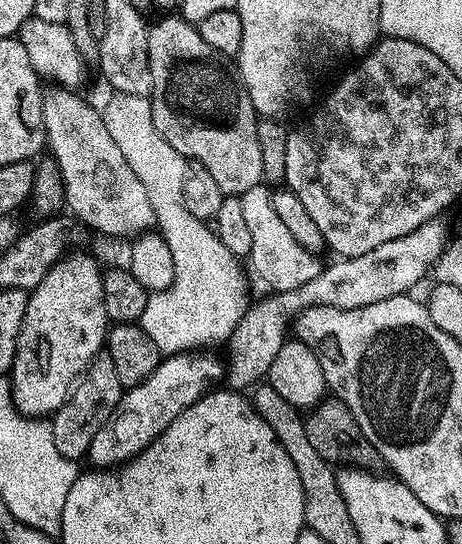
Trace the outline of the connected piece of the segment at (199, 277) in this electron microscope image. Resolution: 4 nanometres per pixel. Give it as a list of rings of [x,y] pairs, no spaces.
[[[115,92],[112,97],[112,100],[101,108],[105,130],[109,130],[109,138],[113,138],[121,154],[125,154],[125,162],[129,162],[133,174],[137,174],[141,186],[145,186],[145,194],[155,211],[155,228],[169,246],[169,254],[173,254],[175,277],[170,288],[148,295],[145,310],[137,323],[145,330],[145,334],[149,334],[149,338],[153,338],[153,346],[157,346],[157,350],[164,357],[175,356],[178,352],[203,350],[208,346],[215,346],[211,344],[217,343],[218,340],[226,341],[230,337],[237,322],[249,307],[247,284],[239,277],[238,272],[240,261],[232,252],[225,250],[225,246],[221,246],[214,231],[204,221],[193,218],[193,214],[185,210],[185,202],[181,199],[181,182],[185,179],[185,166],[189,161],[180,152],[173,150],[173,146],[169,146],[169,142],[161,138],[157,126],[153,126],[150,99],[146,96],[120,92]]]

